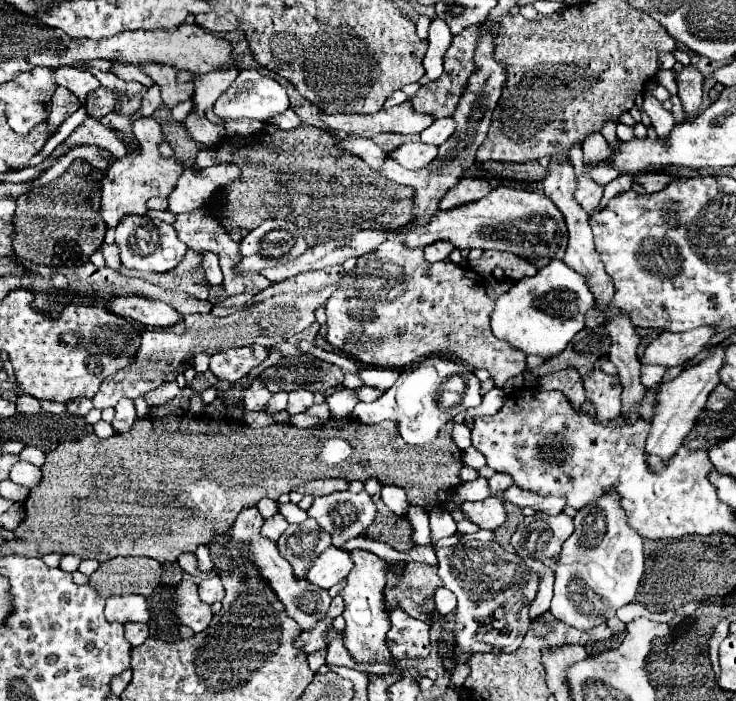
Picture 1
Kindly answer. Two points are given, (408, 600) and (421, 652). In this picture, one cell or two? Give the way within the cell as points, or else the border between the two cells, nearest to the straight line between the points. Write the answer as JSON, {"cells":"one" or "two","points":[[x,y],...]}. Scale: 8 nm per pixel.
{"cells":"two","points":[[389,610],[392,610],[393,606],[399,605],[408,615],[421,619],[430,625]]}

